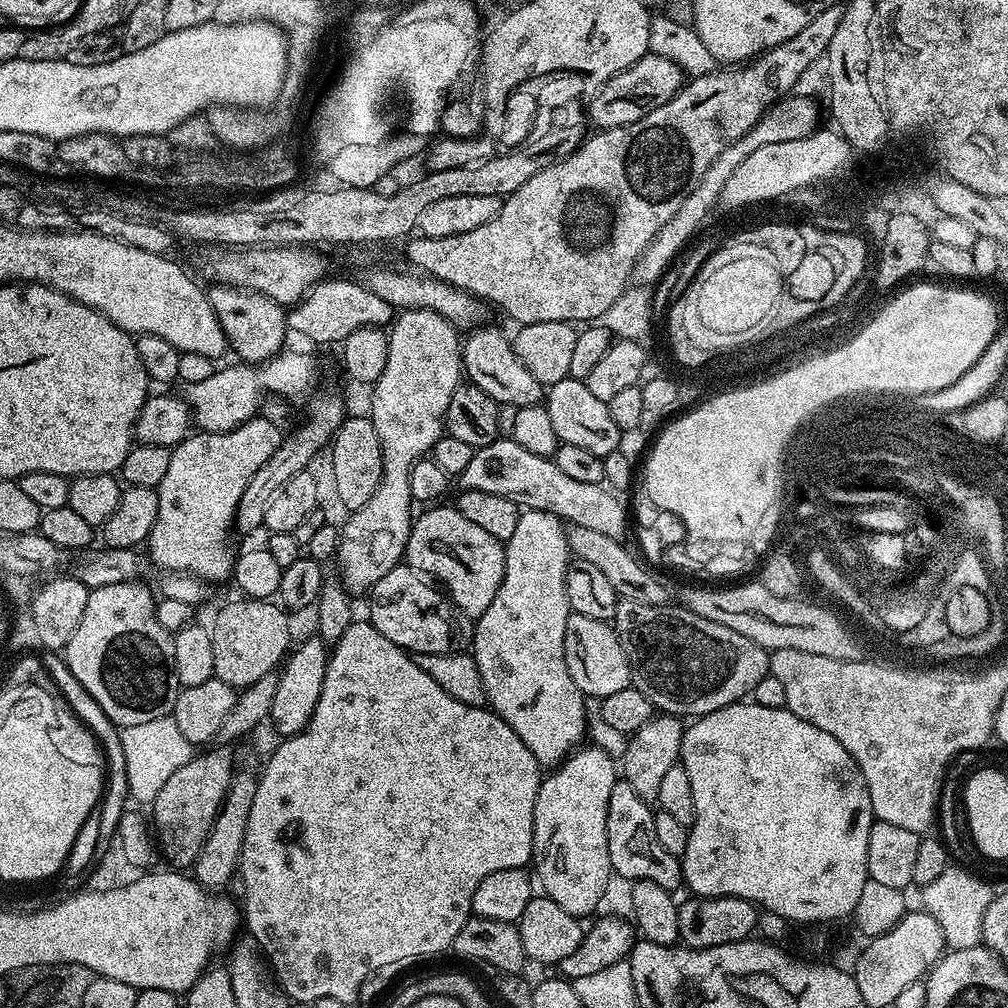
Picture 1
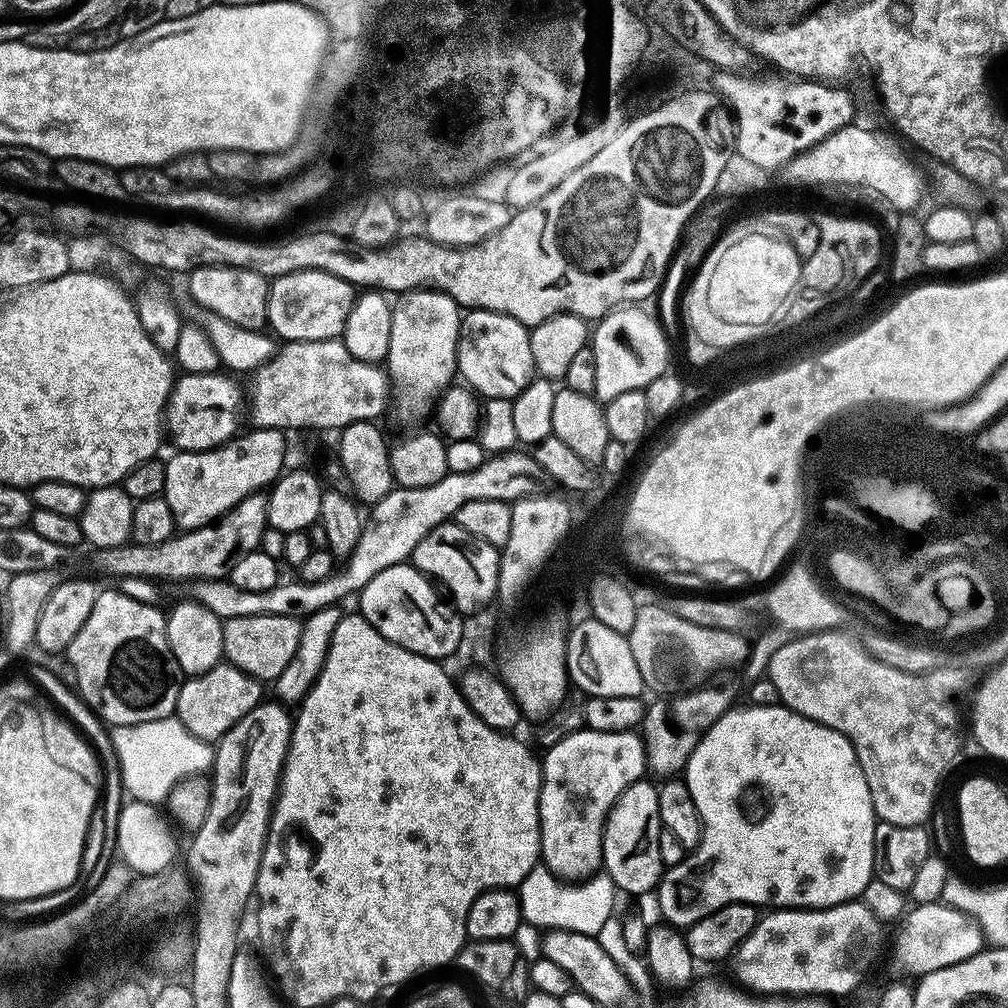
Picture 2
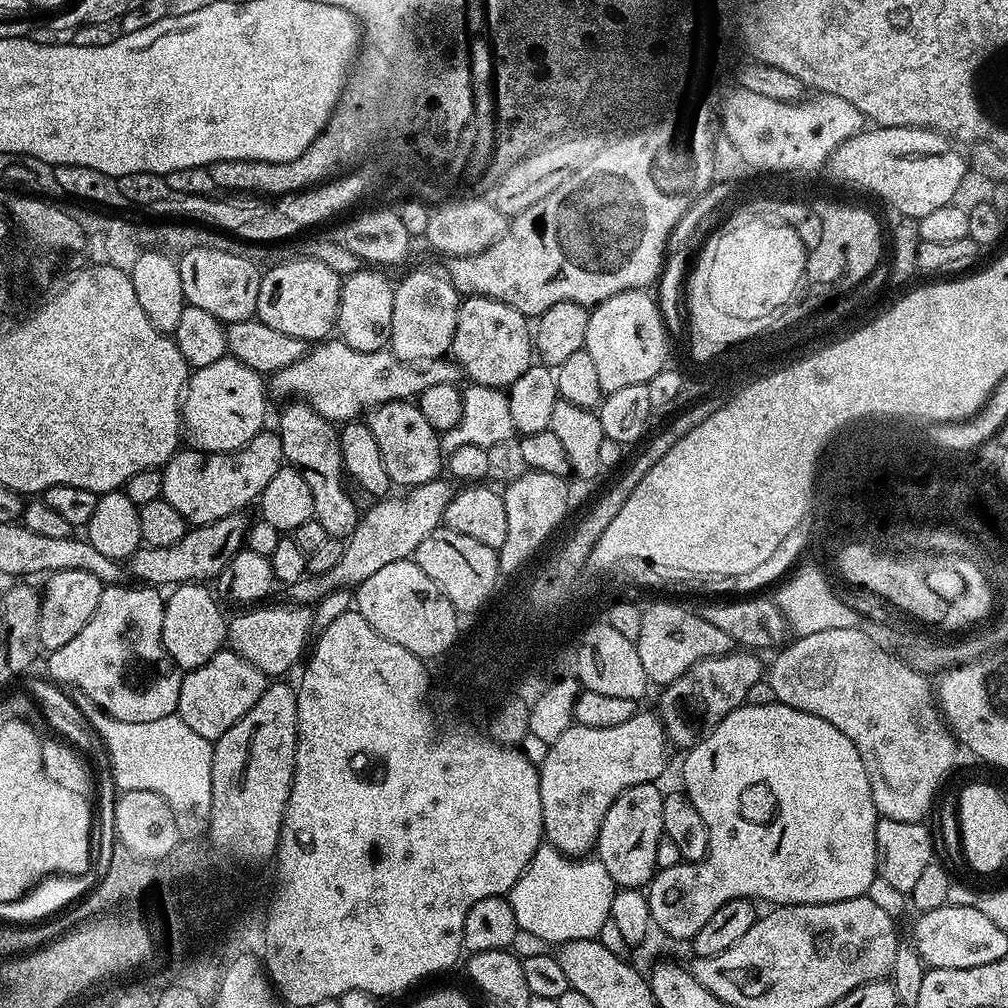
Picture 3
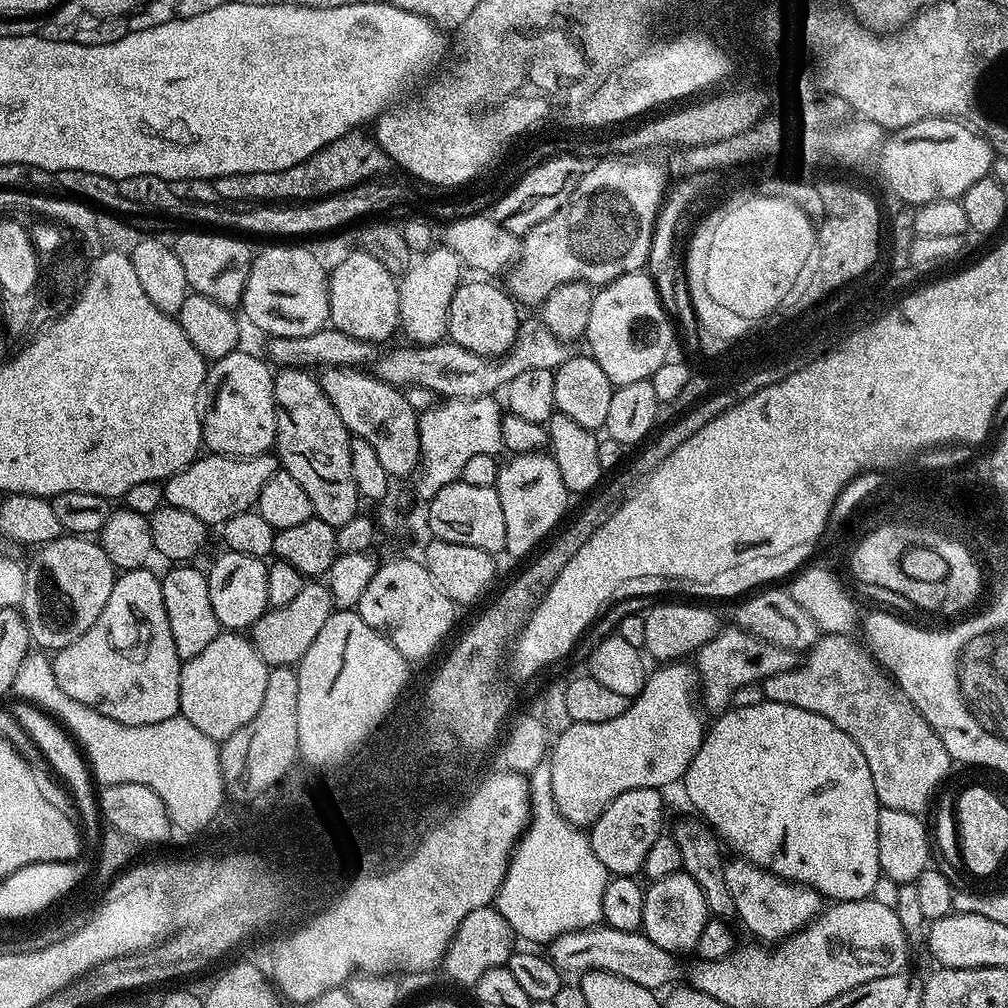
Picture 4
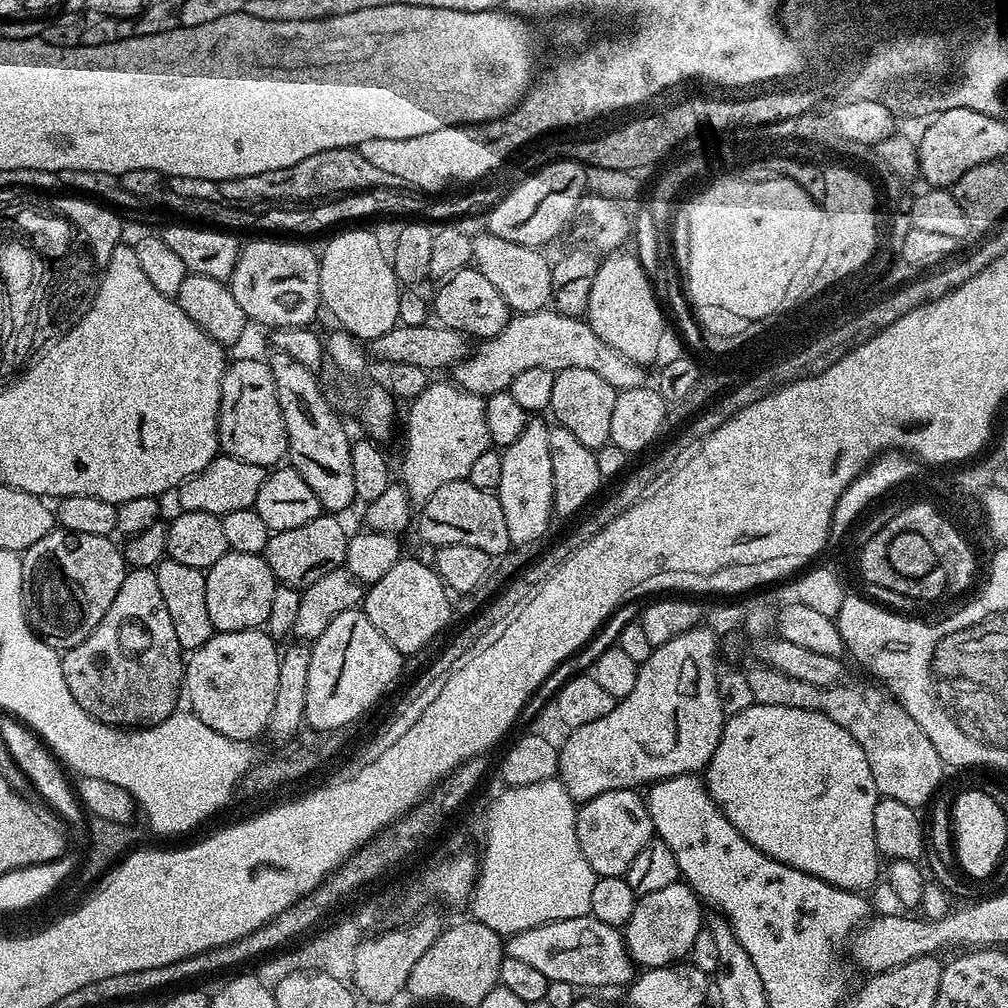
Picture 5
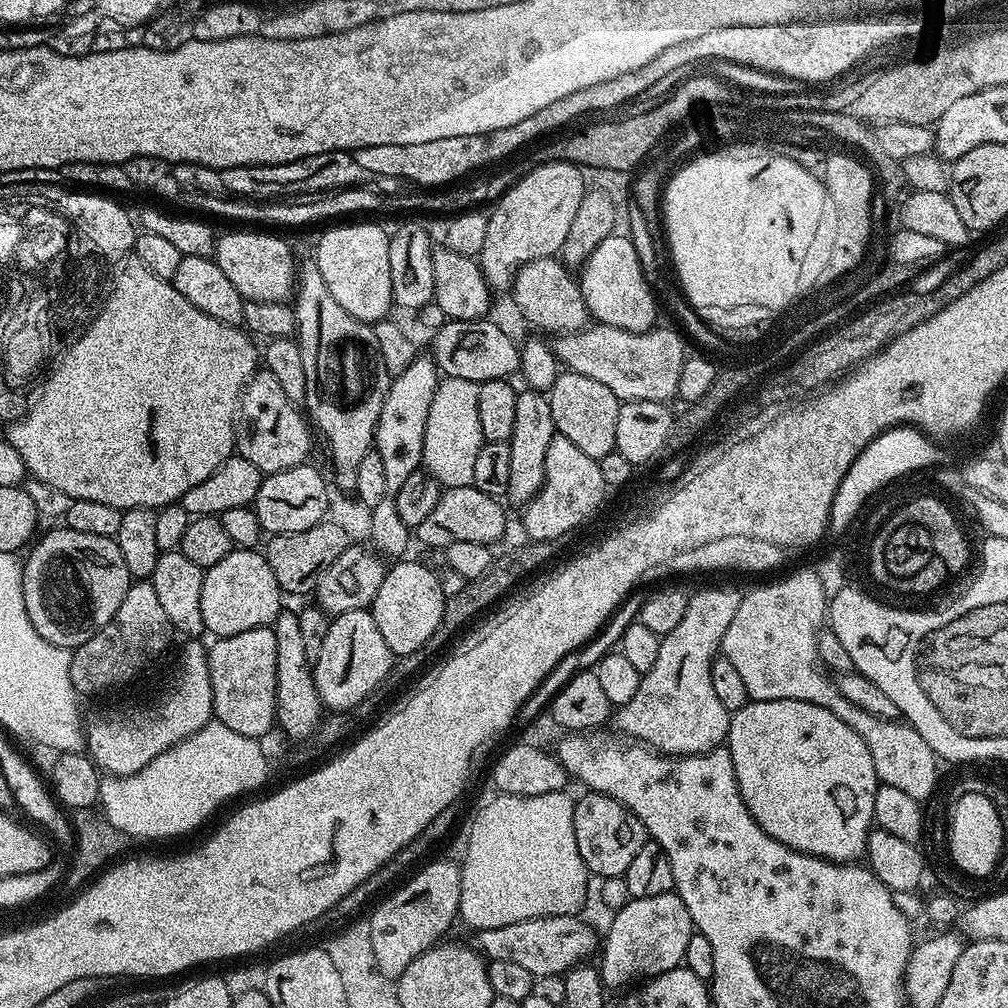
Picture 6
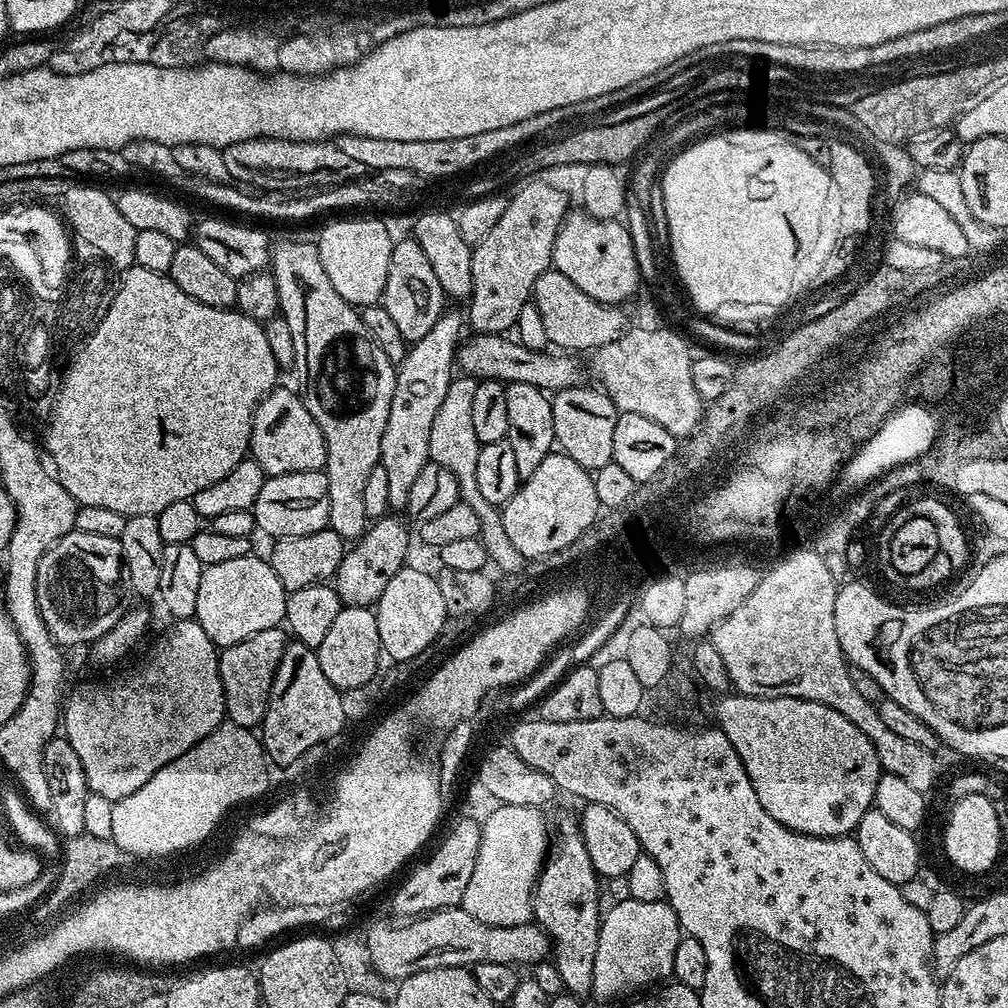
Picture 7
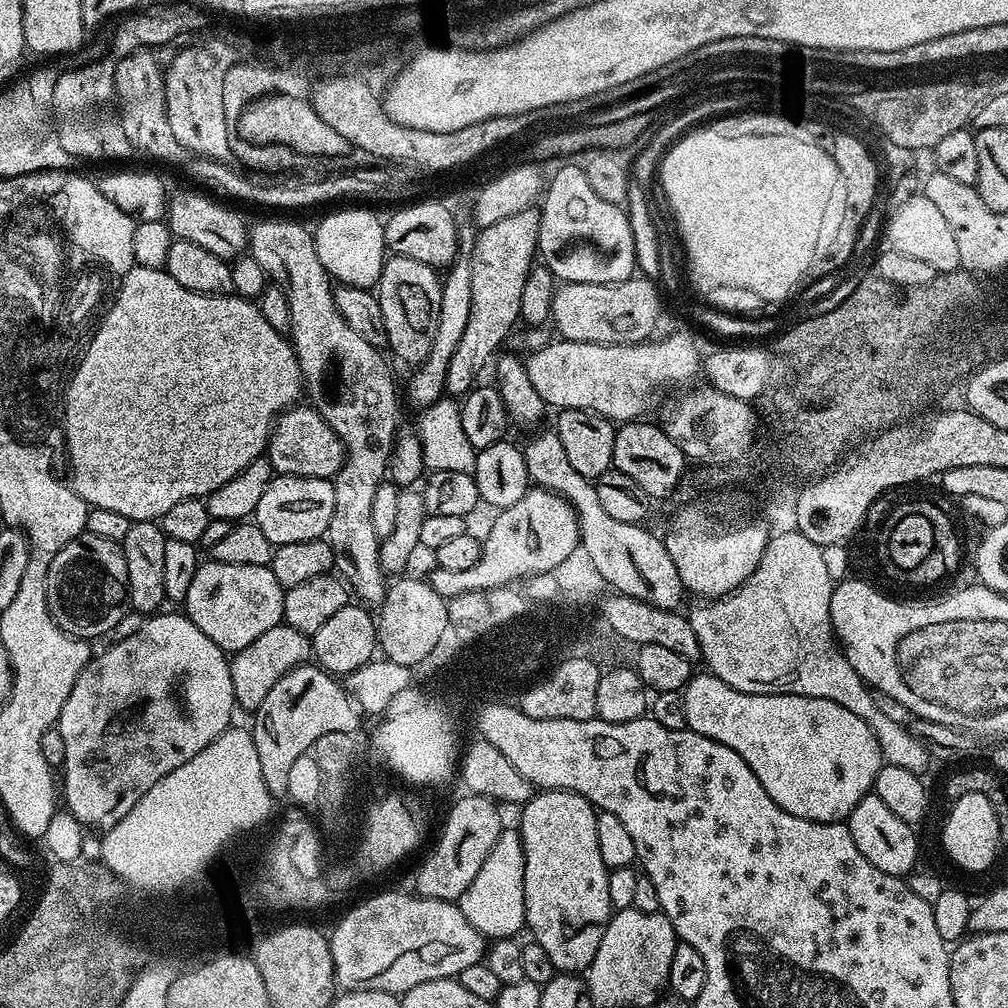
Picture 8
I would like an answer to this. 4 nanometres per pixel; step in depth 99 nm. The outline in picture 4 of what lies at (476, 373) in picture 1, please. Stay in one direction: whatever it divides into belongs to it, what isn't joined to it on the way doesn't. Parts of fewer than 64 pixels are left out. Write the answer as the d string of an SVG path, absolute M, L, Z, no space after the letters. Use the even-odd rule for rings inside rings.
M472 278L476 280L465 279L456 288L454 298L450 298L450 314L448 315L448 334L447 339L451 343L462 346L466 350L474 350L483 356L494 356L508 351L509 346L514 342L514 338L520 329L522 319L521 313L516 313L518 309L517 301L513 300L511 295L503 287L496 284L487 284L487 279Z

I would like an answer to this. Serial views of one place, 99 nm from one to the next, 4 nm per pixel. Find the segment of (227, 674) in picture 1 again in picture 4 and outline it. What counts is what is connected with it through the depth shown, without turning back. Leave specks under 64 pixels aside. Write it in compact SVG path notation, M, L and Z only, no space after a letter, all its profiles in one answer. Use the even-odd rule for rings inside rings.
M324 582L305 583L304 589L286 606L281 608L269 607L267 612L258 618L258 622L250 629L252 645L258 654L272 668L286 668L300 663L300 659L310 650L310 642L318 638L322 626L326 626L326 618L334 611L332 590Z

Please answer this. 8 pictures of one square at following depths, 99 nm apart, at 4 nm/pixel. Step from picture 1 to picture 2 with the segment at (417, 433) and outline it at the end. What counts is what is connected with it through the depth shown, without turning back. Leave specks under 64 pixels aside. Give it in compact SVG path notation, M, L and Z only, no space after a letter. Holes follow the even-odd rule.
M413 290L395 301L390 322L390 350L386 375L390 381L390 408L404 424L420 424L433 415L445 389L453 383L456 347L460 341L462 309L444 292Z

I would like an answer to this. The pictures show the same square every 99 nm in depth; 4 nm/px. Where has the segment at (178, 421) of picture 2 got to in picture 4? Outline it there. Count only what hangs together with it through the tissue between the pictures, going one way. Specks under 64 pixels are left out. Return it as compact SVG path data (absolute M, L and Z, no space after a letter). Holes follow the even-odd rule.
M237 350L215 361L208 369L206 403L202 408L204 421L203 447L217 456L262 456L273 451L276 442L276 403L272 389L273 369L267 359L259 360L252 352Z

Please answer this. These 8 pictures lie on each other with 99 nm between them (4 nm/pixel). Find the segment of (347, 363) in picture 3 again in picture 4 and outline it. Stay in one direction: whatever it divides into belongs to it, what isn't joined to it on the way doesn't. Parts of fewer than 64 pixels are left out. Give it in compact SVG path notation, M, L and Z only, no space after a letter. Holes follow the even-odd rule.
M532 318L532 320L521 319L518 334L512 345L509 346L508 351L494 356L483 356L474 350L466 350L462 346L451 342L407 347L392 348L385 356L383 353L375 361L374 375L399 389L403 389L405 386L408 388L422 386L426 390L436 393L437 397L450 400L469 400L470 398L482 398L483 396L496 396L499 393L499 388L501 391L511 380L518 378L518 374L524 373L525 370L554 370L562 362L566 362L570 355L569 345L561 337L554 335L538 318Z

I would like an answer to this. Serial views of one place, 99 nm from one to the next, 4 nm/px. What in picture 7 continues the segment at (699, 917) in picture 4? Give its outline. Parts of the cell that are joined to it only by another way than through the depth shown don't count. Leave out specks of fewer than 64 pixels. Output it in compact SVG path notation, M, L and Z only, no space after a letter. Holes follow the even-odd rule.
M629 899L611 905L612 909L603 913L598 934L598 954L594 954L594 986L593 997L600 1000L616 1000L619 996L627 997L631 988L644 988L647 984L659 985L672 976L674 966L674 950L678 950L678 942L682 929L678 922L678 914L669 906L667 899L658 902L638 902Z

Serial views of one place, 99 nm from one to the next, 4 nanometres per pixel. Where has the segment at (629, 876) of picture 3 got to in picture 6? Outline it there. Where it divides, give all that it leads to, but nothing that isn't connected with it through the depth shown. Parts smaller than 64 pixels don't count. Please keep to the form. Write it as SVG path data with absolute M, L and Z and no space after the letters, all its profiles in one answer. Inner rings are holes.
M585 791L583 795L574 803L574 842L578 842L578 854L582 854L582 862L593 877L623 877L644 841L649 839L644 823L622 802L606 794Z

